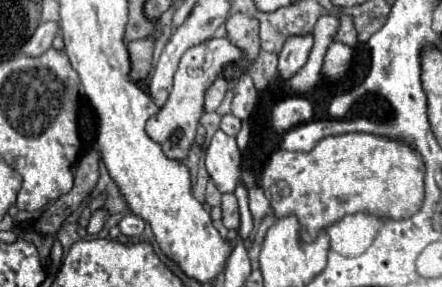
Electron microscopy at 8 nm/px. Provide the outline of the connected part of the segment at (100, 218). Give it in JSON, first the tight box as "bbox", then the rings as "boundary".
{"bbox":[87,209,105,235],"boundary":[[[99,209],[97,213],[93,213],[93,215],[91,215],[91,219],[89,219],[89,227],[87,227],[87,231],[89,231],[91,235],[95,235],[95,233],[99,233],[99,231],[101,231],[101,227],[103,227],[103,223],[105,223],[105,211],[103,211],[103,209]]]}

